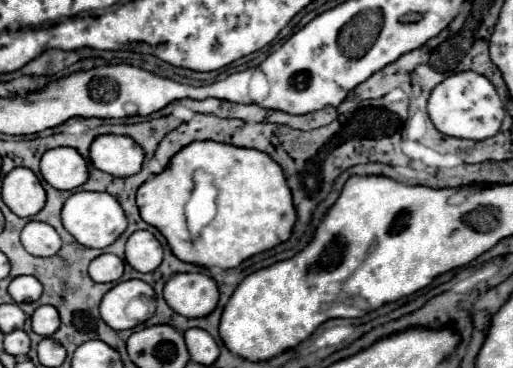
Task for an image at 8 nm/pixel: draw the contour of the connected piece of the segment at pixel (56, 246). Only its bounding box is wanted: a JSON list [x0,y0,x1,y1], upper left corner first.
[21,221,61,257]

